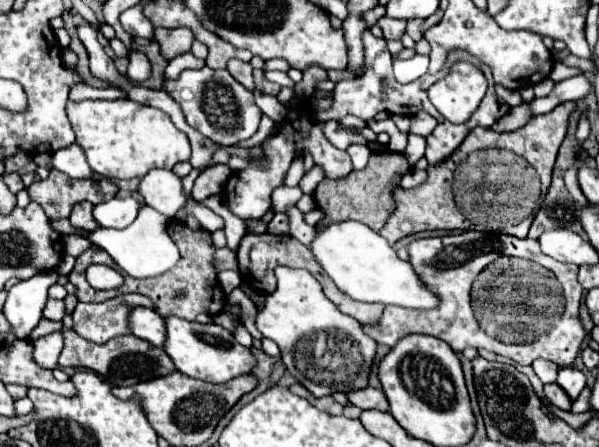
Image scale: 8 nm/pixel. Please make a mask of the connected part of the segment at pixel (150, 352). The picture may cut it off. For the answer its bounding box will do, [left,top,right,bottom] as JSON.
[31,318,175,386]

